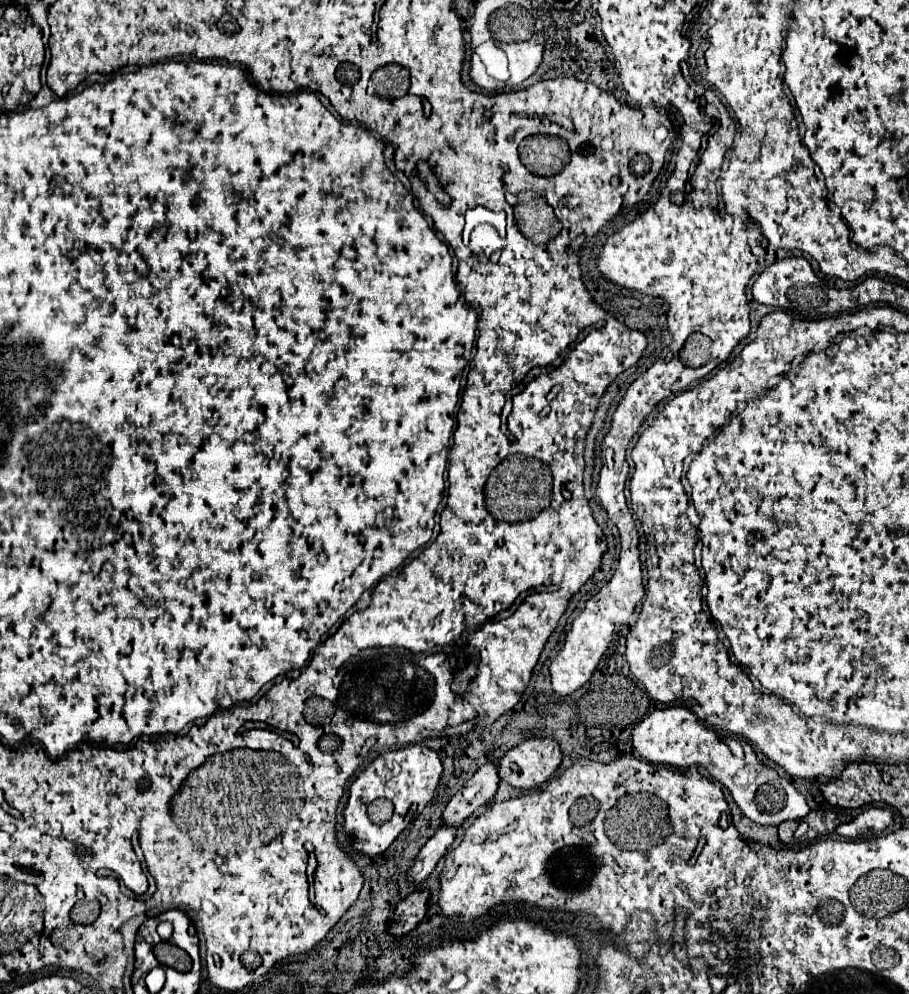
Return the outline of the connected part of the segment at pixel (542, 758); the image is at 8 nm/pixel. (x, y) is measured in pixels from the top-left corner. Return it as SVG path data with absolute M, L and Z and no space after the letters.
M529 738L507 750L499 776L513 788L533 788L547 782L561 764L561 748L553 738Z

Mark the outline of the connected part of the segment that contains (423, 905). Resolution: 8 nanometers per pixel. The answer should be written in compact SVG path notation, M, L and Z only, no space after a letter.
M415 890L405 900L399 902L395 916L391 920L391 934L401 936L405 932L411 932L427 914L427 902L429 902L429 890Z

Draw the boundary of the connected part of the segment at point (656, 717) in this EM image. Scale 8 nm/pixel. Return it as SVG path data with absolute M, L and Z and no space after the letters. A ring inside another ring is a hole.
M669 706L645 716L645 720L639 722L633 730L633 746L643 760L654 764L671 764L675 768L689 768L691 764L705 766L710 775L731 792L739 810L755 824L777 826L785 820L799 820L809 812L805 798L787 780L779 778L777 772L765 766L755 756L751 744L743 742L745 758L742 761L735 758L727 748L727 744L719 740L717 733L703 728L697 722L697 716L687 708ZM673 744L677 744L677 750L673 750ZM759 780L761 780L761 786L759 786Z

